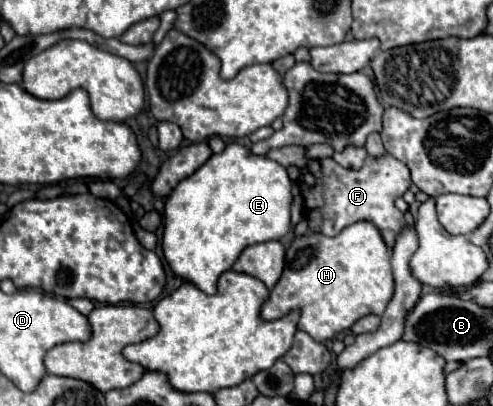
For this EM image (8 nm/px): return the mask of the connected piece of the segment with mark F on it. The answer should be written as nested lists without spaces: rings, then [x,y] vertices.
[[[282,147],[272,149],[268,159],[284,165],[284,167],[298,167],[302,171],[300,177],[300,195],[304,199],[304,211],[308,227],[312,233],[322,233],[328,237],[338,235],[344,227],[358,223],[358,221],[370,221],[378,227],[384,243],[388,249],[394,247],[398,233],[404,231],[404,215],[396,209],[394,201],[402,197],[410,189],[410,171],[404,163],[396,161],[390,153],[384,153],[380,157],[366,157],[362,169],[344,169],[340,167],[332,157],[326,159],[310,159],[306,157],[306,147]]]

